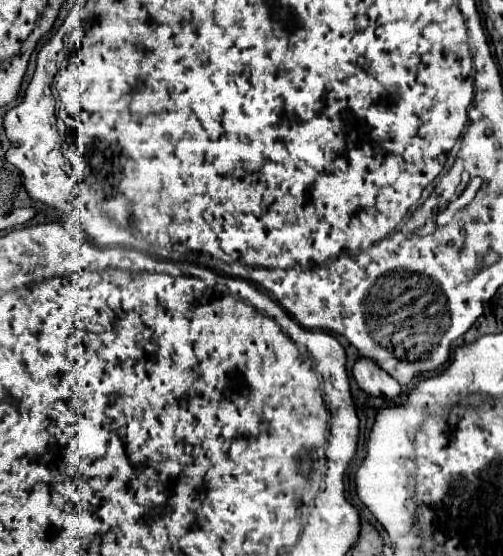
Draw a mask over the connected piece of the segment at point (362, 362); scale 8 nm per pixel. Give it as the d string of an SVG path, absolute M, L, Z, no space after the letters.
M360 356L352 366L352 374L358 386L372 396L396 398L400 394L400 384L392 376L384 374L384 370L370 358Z

